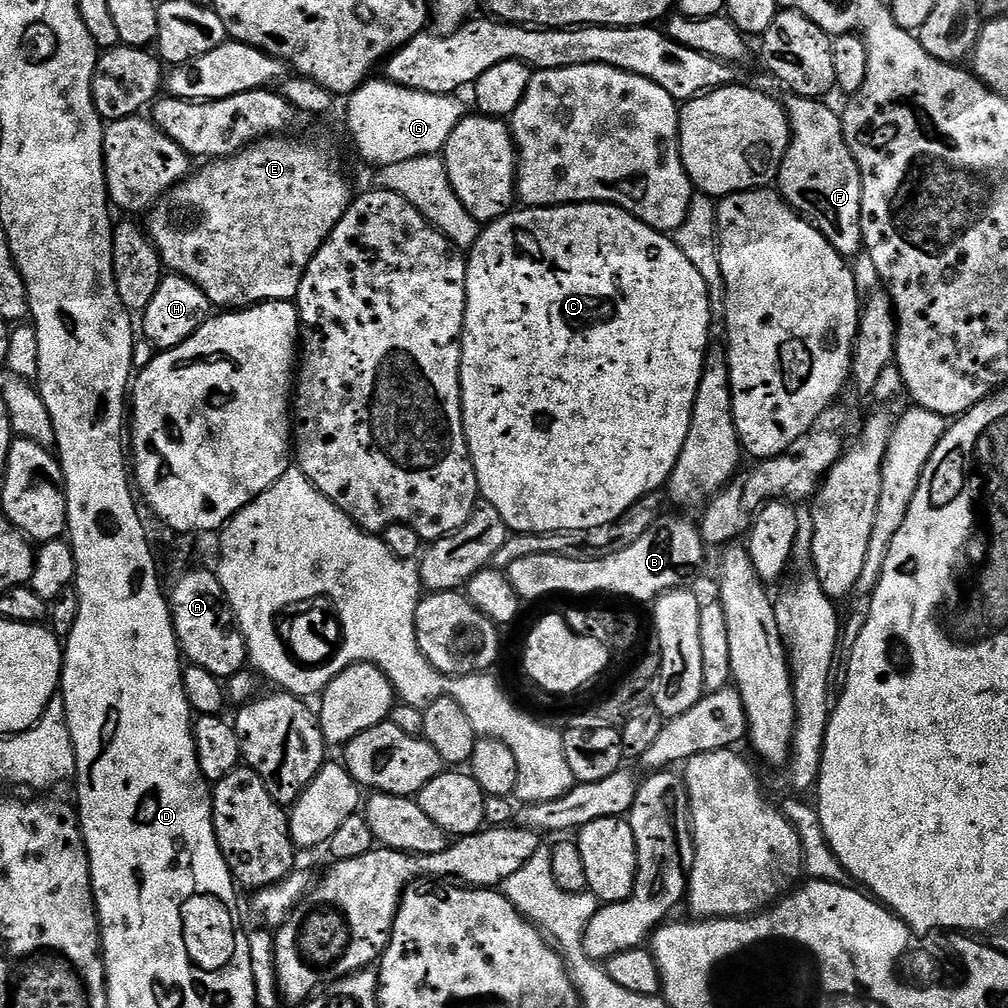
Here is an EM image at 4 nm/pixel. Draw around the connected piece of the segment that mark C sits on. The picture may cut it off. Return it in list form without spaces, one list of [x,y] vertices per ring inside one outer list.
[[[557,204],[555,208],[524,206],[519,210],[513,210],[508,215],[491,221],[481,231],[479,238],[476,239],[476,244],[466,256],[468,261],[466,314],[464,315],[464,333],[460,339],[460,405],[464,411],[464,437],[468,443],[468,453],[472,459],[474,474],[478,478],[483,503],[494,506],[494,510],[498,510],[502,522],[506,522],[506,526],[513,533],[590,530],[593,526],[606,526],[606,522],[614,522],[619,516],[626,514],[626,510],[630,510],[630,506],[634,506],[634,502],[638,502],[643,496],[656,494],[659,488],[661,491],[667,485],[668,478],[680,457],[682,446],[686,442],[686,434],[690,430],[694,402],[698,394],[700,379],[704,373],[704,357],[708,355],[710,347],[708,331],[712,328],[714,311],[711,308],[706,282],[702,280],[701,274],[698,274],[693,263],[676,245],[675,239],[663,232],[655,232],[653,228],[646,226],[626,210],[616,208],[612,204]]]

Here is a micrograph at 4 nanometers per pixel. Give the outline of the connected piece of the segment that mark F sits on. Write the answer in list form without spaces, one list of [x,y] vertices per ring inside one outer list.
[[[793,95],[787,99],[782,105],[788,115],[792,140],[780,163],[778,191],[795,212],[824,235],[838,254],[855,258],[864,248],[860,225],[862,182],[858,162],[846,146],[841,113],[827,108],[823,99],[808,100]]]

